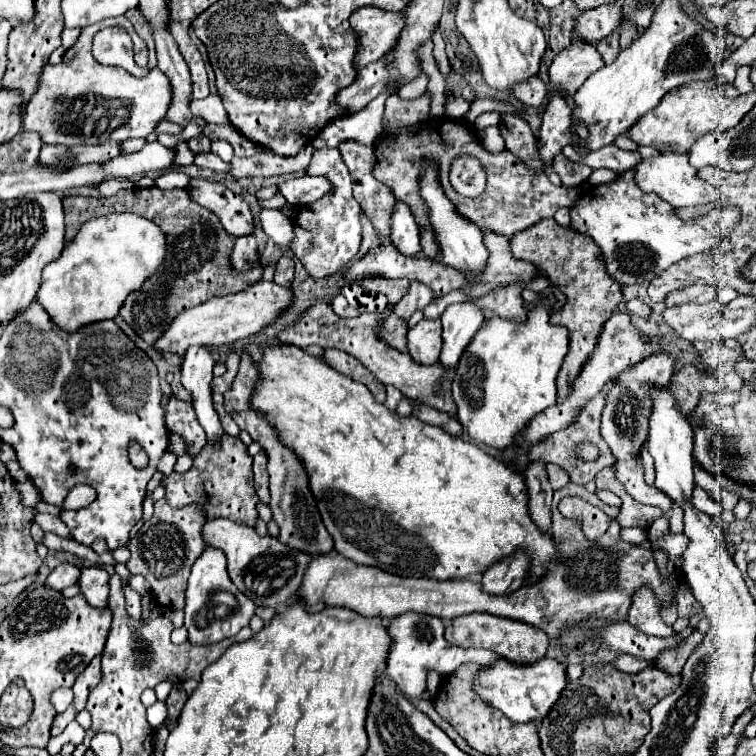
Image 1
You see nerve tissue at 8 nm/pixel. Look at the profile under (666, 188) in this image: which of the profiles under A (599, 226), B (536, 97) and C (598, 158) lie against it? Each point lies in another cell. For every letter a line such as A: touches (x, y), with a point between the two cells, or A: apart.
A: touches (650, 192)
B: apart
C: touches (636, 163)

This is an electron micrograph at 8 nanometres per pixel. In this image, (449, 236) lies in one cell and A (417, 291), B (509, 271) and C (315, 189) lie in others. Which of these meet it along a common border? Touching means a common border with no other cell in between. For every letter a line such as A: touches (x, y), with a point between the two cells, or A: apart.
A: apart
B: touches (487, 255)
C: apart

